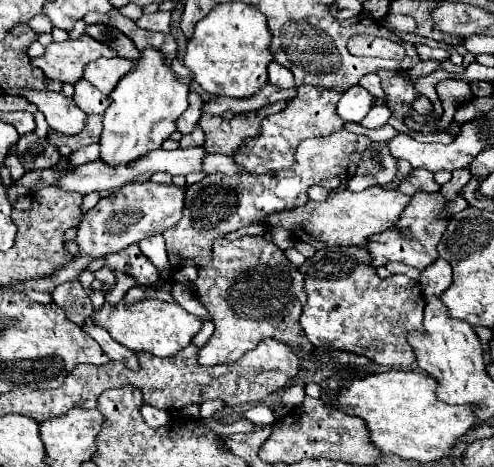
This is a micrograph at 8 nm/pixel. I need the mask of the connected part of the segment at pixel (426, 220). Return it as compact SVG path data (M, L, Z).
M415 193L409 205L401 211L401 217L393 227L367 237L365 249L369 251L371 265L381 267L391 261L399 261L417 269L425 269L427 265L431 265L439 257L437 243L443 231L447 229L447 219L439 217L443 205L445 205L445 197L441 193Z

